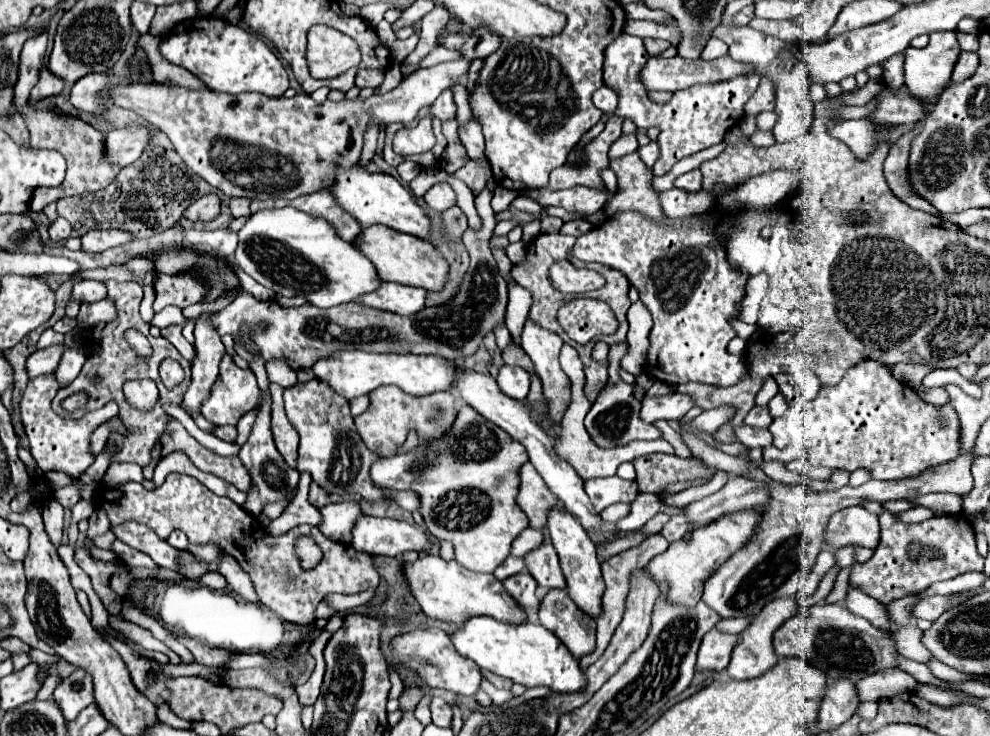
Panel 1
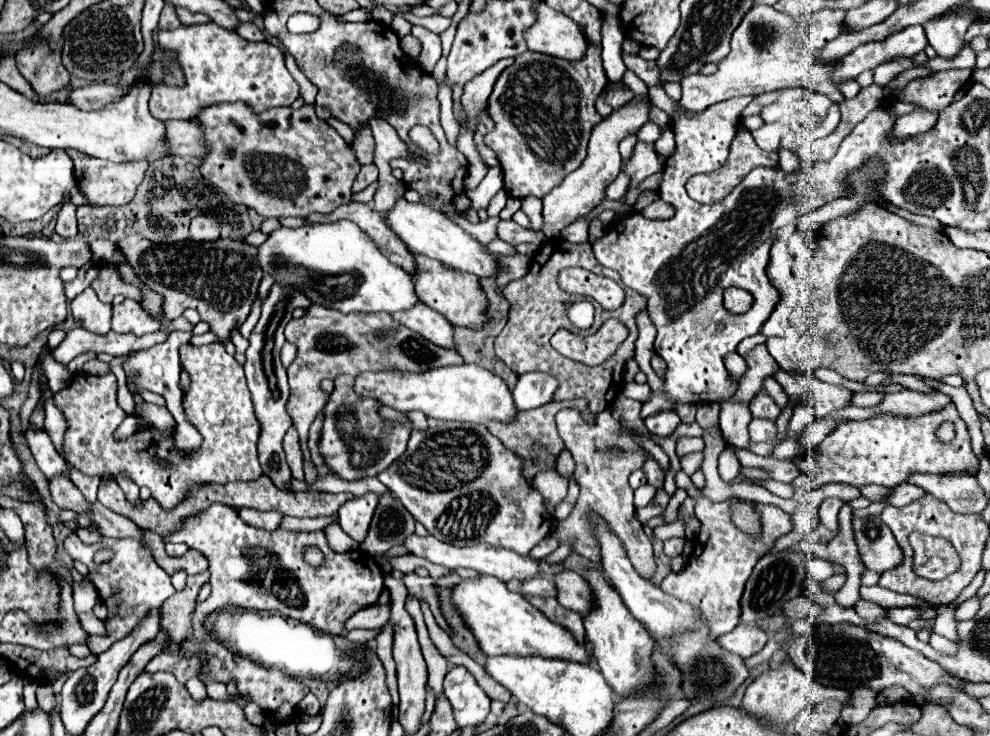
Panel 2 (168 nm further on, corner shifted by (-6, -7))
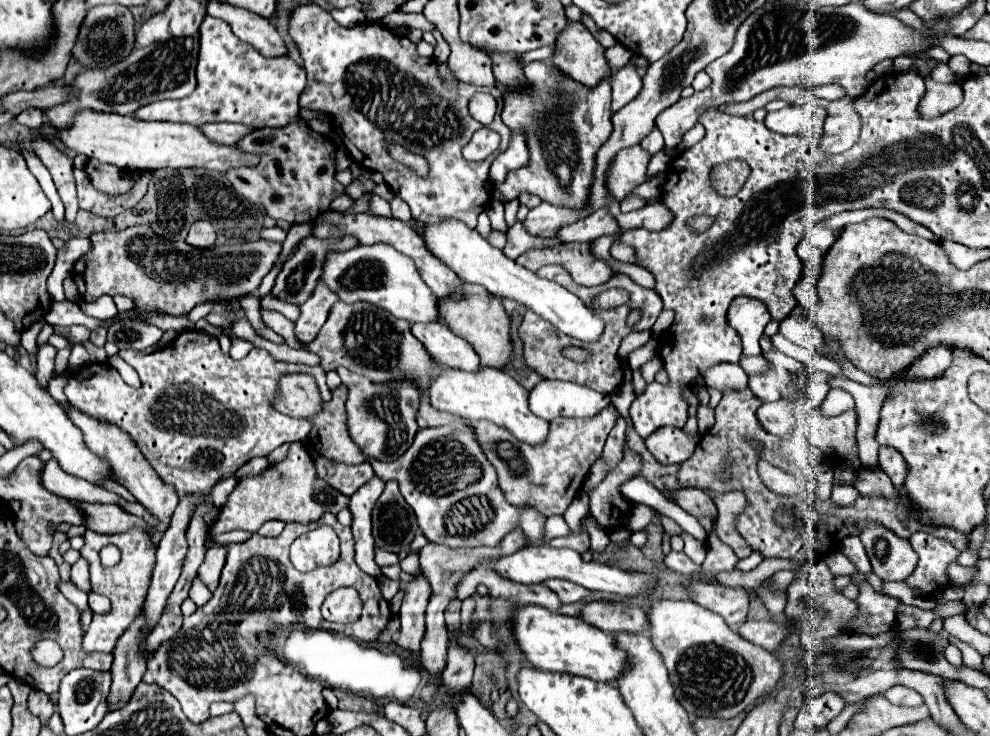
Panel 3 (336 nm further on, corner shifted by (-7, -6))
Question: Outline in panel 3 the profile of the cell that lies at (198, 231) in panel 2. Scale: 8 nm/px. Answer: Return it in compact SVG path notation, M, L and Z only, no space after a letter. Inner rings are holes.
M197 220L189 230L187 242L195 248L211 248L215 244L215 228L207 220Z

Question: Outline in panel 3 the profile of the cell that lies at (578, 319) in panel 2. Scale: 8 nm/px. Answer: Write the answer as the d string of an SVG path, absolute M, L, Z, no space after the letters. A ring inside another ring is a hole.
M439 220L435 224L427 224L421 232L421 238L425 240L425 246L429 246L429 252L433 252L433 256L437 256L445 266L453 268L453 272L457 272L463 282L479 284L495 296L511 298L517 304L535 310L557 330L581 342L595 342L603 334L603 320L593 314L575 294L571 294L557 282L537 278L531 270L507 258L503 250L491 246L483 236L479 236L477 230L469 228L467 224L461 224L459 220Z

